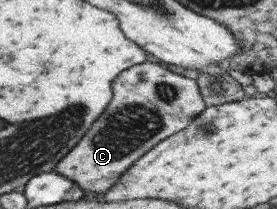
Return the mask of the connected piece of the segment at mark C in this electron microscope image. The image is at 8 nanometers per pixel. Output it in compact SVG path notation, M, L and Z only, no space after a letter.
M144 62L122 71L112 85L112 93L114 97L102 117L54 169L94 193L108 191L142 154L158 141L189 127L207 107L194 79L172 73L161 63Z

